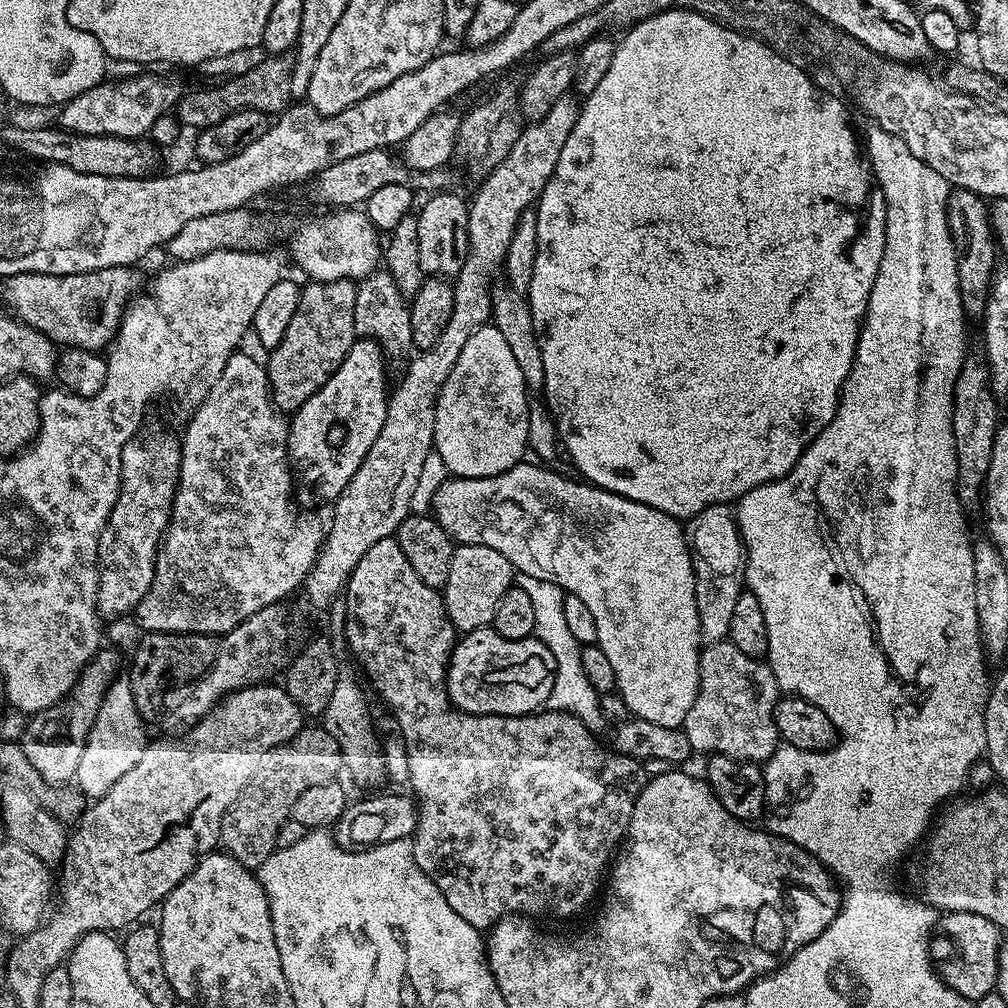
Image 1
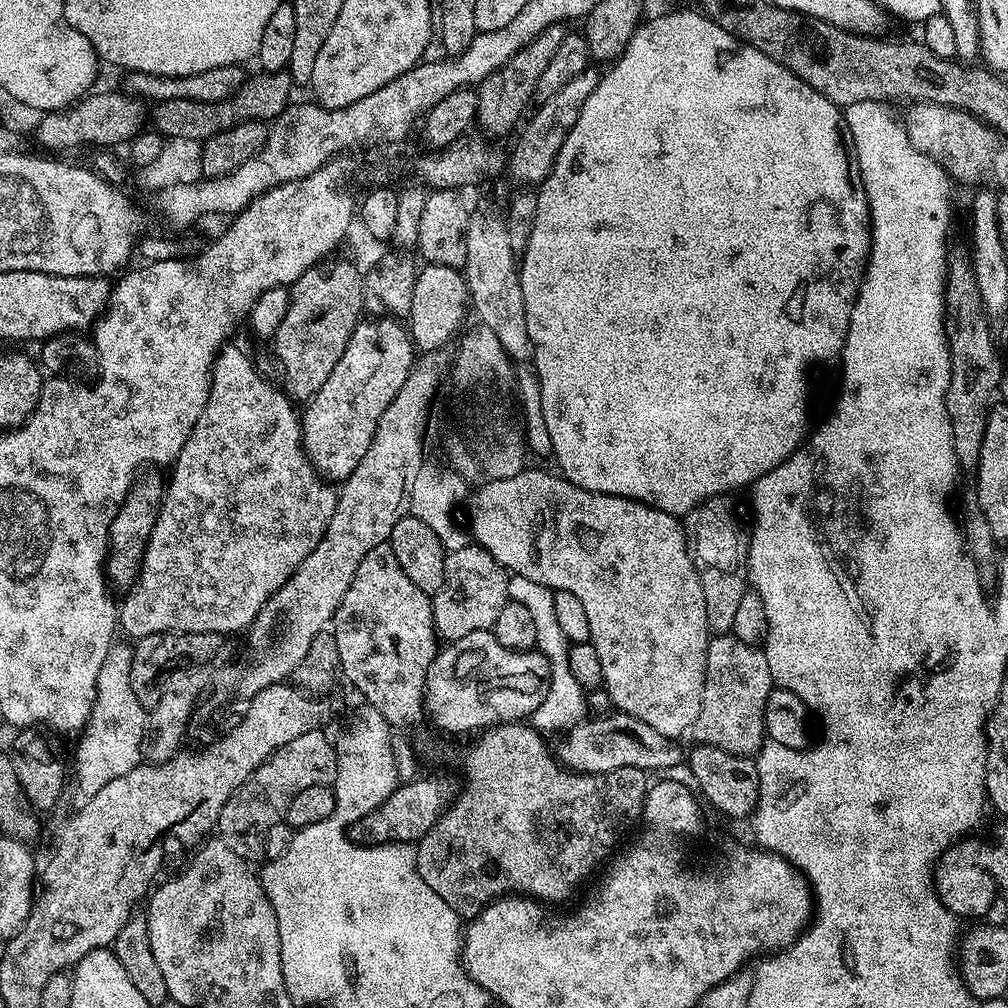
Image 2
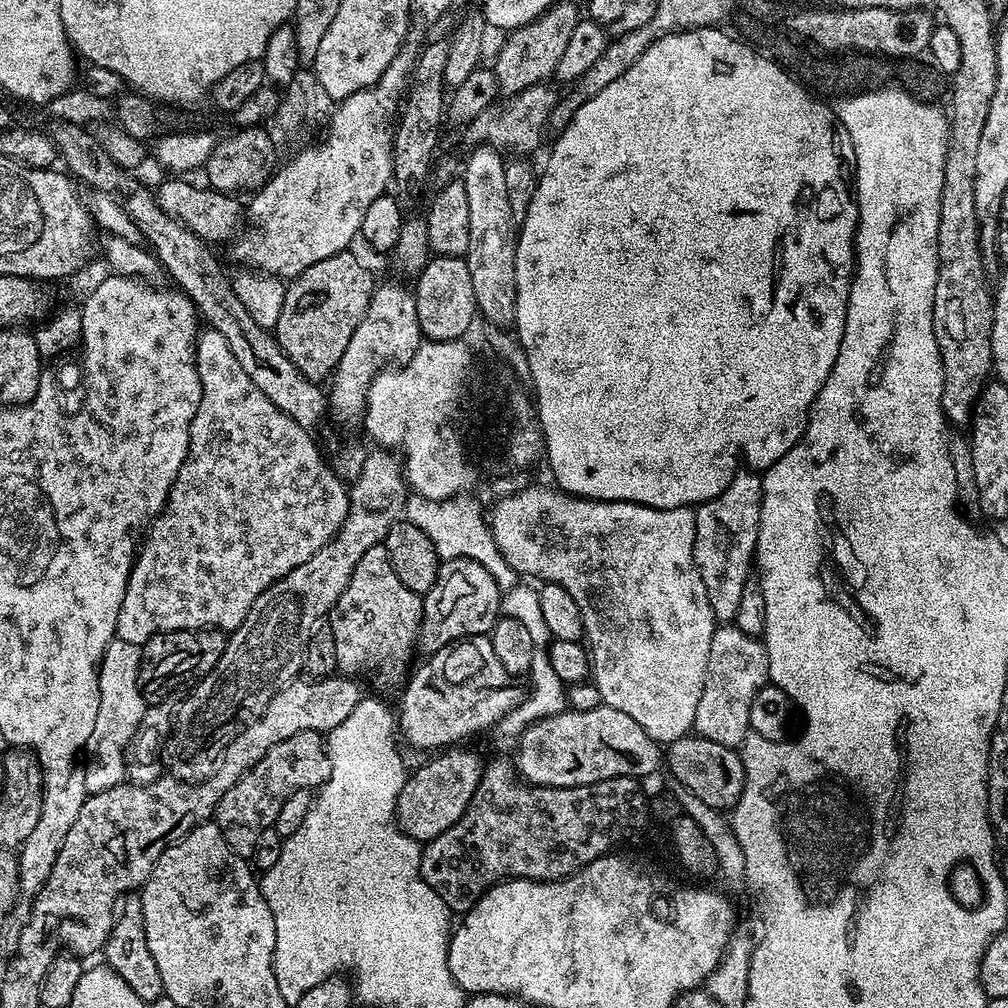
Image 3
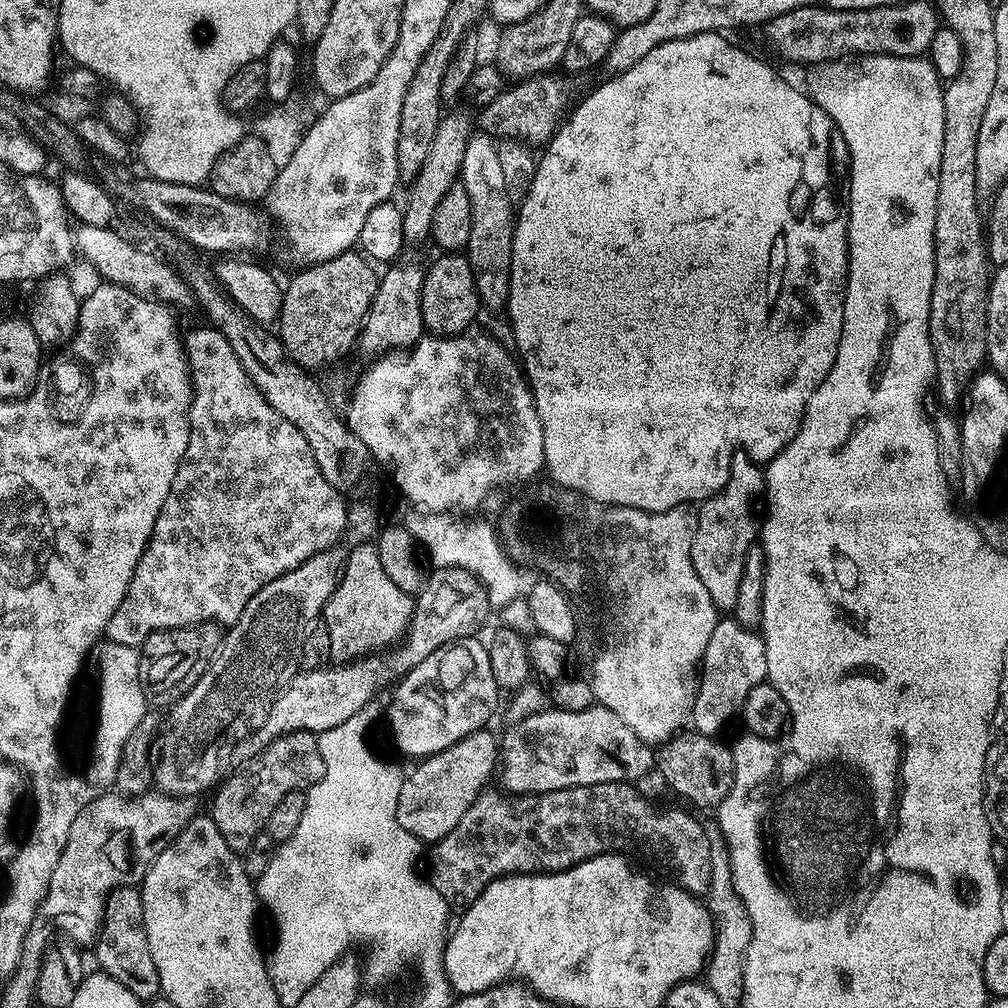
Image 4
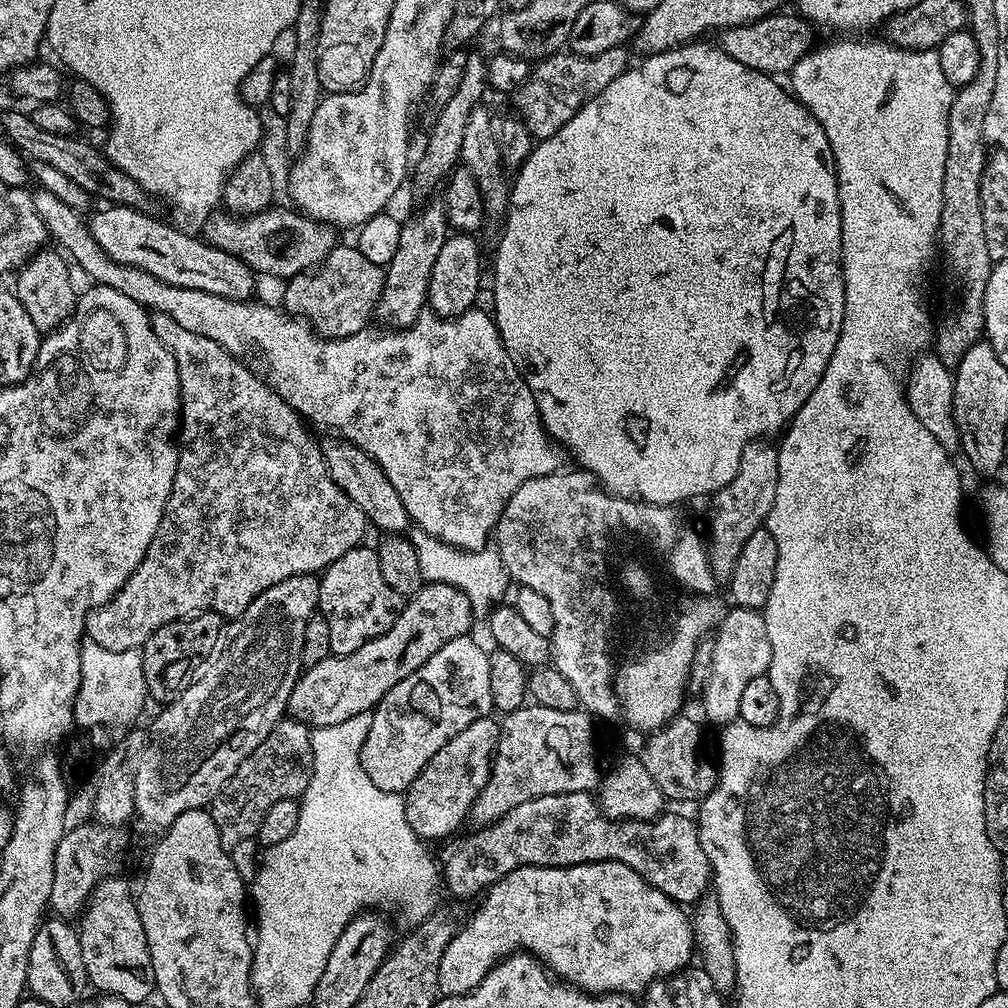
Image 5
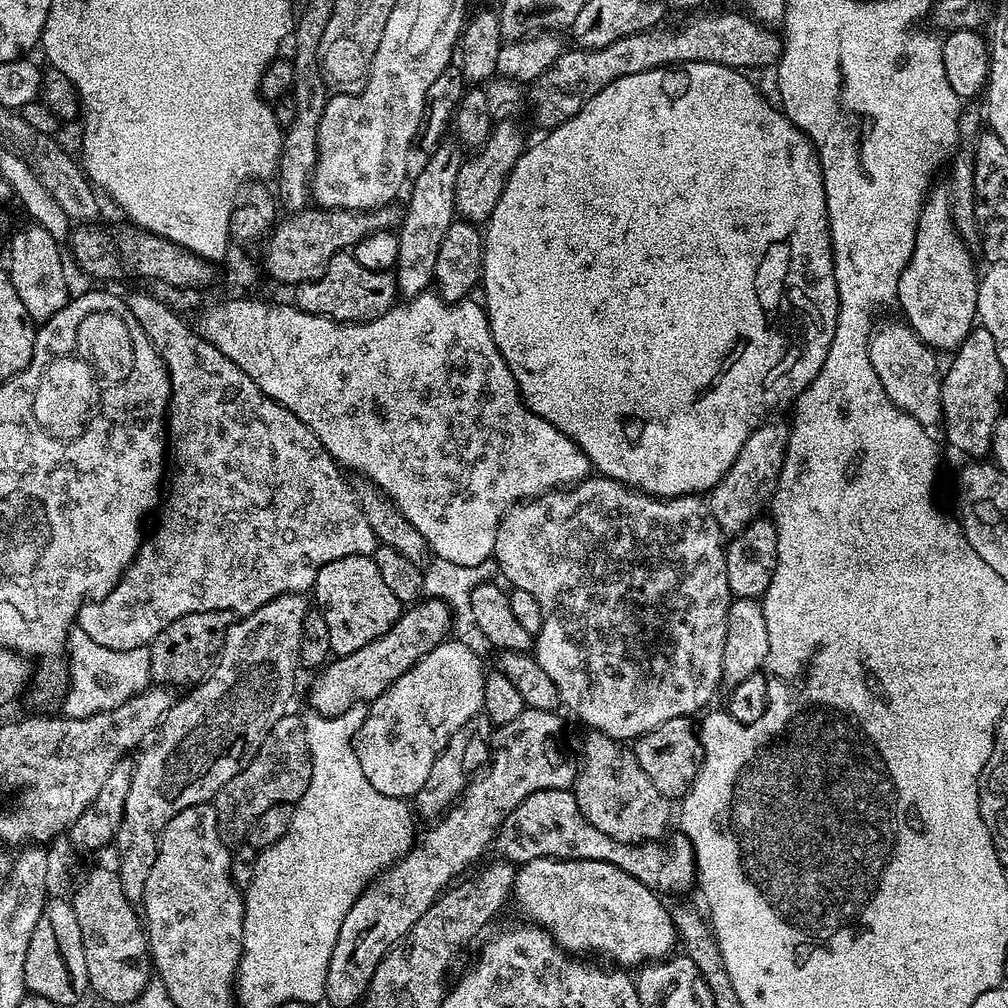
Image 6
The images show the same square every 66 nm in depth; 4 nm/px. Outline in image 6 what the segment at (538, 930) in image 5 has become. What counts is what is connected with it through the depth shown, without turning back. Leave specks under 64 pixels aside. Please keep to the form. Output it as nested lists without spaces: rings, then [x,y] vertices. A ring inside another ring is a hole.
[[[531,860],[519,865],[516,870],[516,880],[512,883],[511,899],[516,900],[516,904],[525,912],[529,921],[535,922],[545,932],[549,932],[556,939],[556,943],[569,954],[584,954],[580,952],[597,952],[600,956],[609,956],[613,960],[611,963],[616,966],[628,966],[624,964],[636,964],[643,966],[649,962],[663,960],[673,955],[674,949],[678,944],[678,933],[669,905],[664,905],[659,895],[647,888],[641,880],[634,878],[630,873],[624,872],[616,864],[608,864],[605,860]]]

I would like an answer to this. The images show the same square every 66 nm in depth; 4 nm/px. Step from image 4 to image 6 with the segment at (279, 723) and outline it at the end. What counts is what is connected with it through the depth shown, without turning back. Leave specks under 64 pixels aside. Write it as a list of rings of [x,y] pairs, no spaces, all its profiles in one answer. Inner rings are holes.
[[[443,598],[421,599],[401,611],[396,625],[385,636],[362,646],[362,650],[354,650],[354,654],[333,659],[315,673],[311,711],[322,716],[337,716],[350,710],[350,706],[376,700],[399,676],[430,654],[430,650],[449,639],[452,631],[453,611],[447,601]]]

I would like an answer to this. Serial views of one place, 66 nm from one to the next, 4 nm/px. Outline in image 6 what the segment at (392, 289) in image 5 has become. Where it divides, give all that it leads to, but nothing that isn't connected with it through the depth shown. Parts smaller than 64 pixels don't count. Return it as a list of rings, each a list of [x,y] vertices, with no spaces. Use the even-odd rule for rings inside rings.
[[[448,138],[439,144],[427,157],[424,169],[411,181],[412,197],[403,211],[398,225],[398,262],[394,269],[396,291],[401,297],[411,298],[429,291],[436,274],[438,249],[446,230],[450,230],[453,220],[457,219],[454,190],[458,182],[458,170],[466,159],[466,148],[459,139]]]

